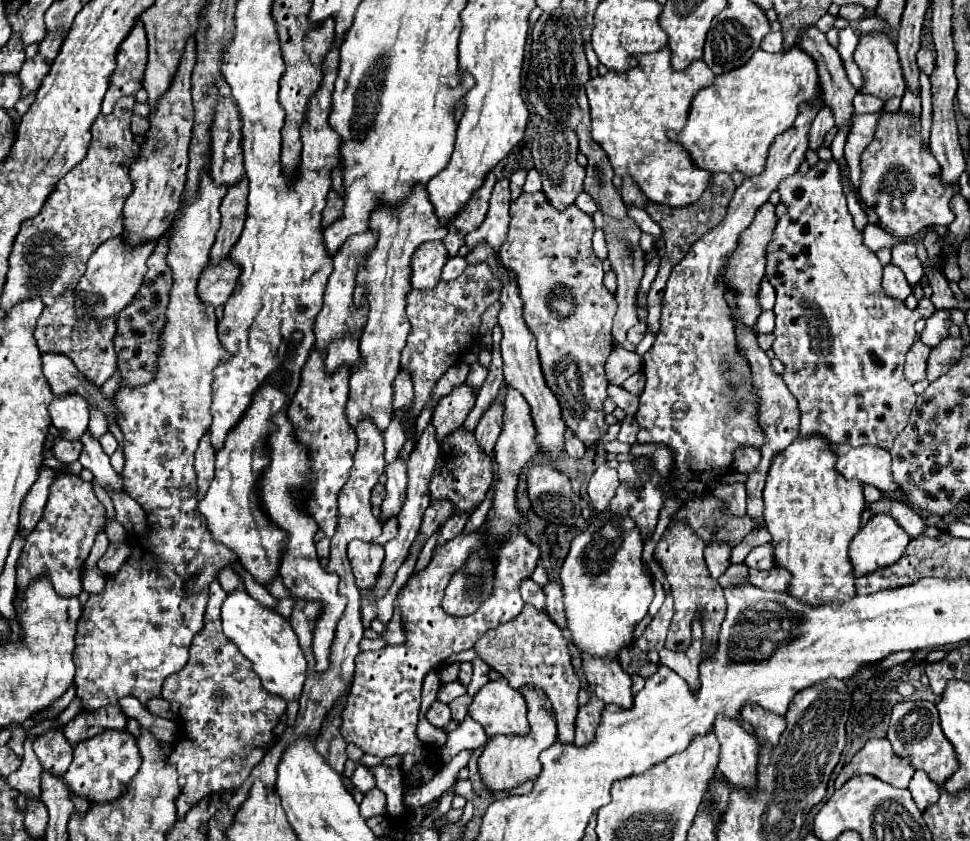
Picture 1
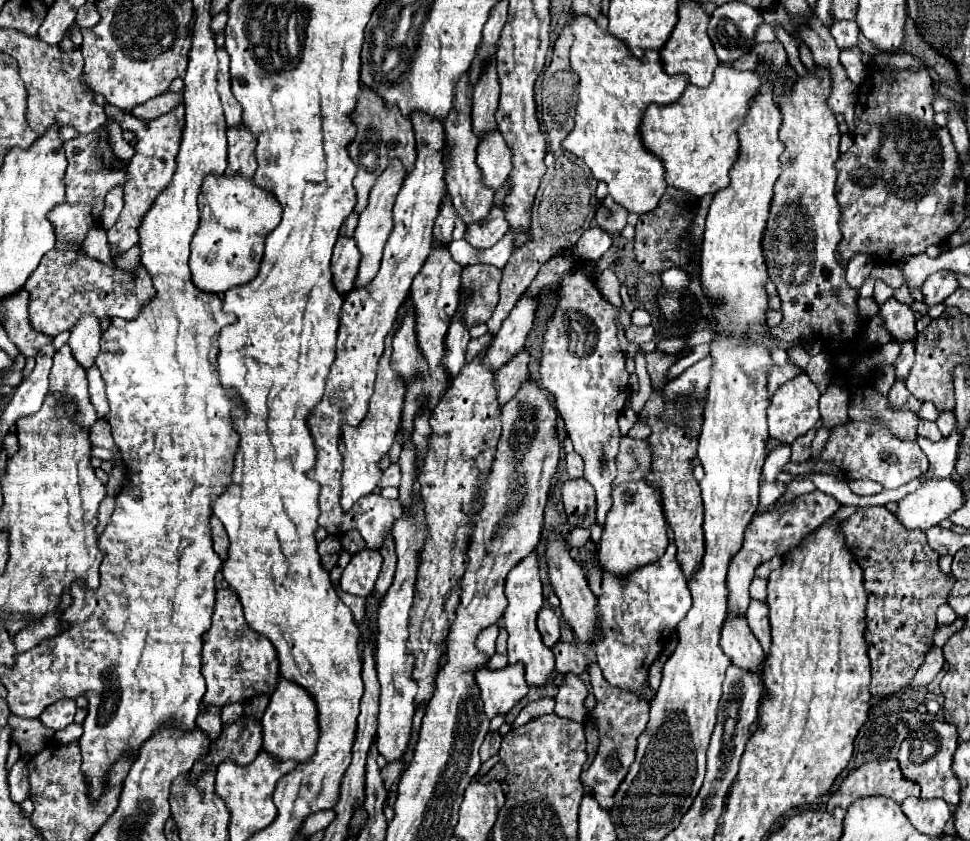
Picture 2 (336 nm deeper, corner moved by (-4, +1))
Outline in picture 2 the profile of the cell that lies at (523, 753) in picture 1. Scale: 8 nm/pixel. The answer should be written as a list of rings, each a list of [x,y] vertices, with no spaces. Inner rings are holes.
[[[532,550],[506,578],[506,598],[508,608],[502,616],[502,626],[508,632],[508,662],[516,664],[522,662],[526,668],[526,682],[530,686],[544,686],[546,680],[550,680],[550,674],[554,670],[554,652],[544,646],[540,632],[536,628],[536,616],[542,608],[544,596],[542,596],[542,582],[538,576],[538,556],[536,550]]]

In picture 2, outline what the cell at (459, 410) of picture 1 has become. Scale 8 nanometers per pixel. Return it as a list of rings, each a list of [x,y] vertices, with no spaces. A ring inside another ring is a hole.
[[[522,294],[514,310],[510,310],[506,322],[502,322],[500,332],[494,336],[494,344],[486,354],[486,366],[496,372],[504,366],[516,352],[524,348],[526,336],[532,330],[534,314],[540,302],[540,294]]]

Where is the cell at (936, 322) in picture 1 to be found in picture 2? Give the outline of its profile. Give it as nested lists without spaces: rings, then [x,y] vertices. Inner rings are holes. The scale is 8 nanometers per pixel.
[[[904,342],[900,348],[900,356],[896,358],[896,380],[904,380],[914,364],[914,342]]]

